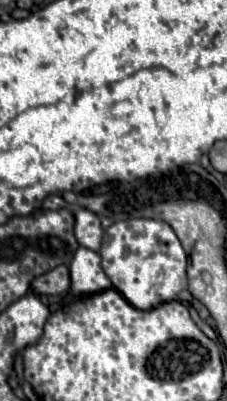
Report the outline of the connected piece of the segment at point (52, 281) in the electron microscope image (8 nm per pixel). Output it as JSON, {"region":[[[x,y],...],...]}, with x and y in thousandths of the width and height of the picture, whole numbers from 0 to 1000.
{"region":[[[256,663],[247,673],[220,673],[211,683],[185,683],[141,703],[141,723],[194,738],[247,738],[308,718],[308,683],[291,663]]]}

